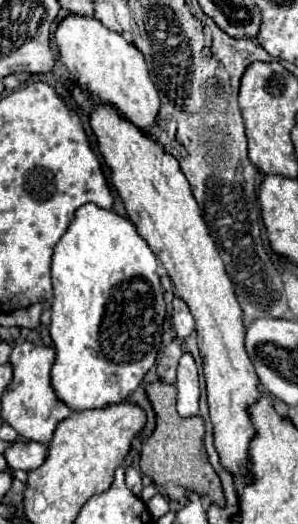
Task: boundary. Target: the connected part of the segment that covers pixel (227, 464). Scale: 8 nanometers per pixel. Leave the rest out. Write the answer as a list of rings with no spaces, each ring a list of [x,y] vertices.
[[[74,88],[72,96],[76,104],[90,114],[100,152],[112,172],[112,184],[126,206],[128,218],[136,224],[138,234],[148,242],[156,258],[160,258],[176,288],[176,296],[188,304],[196,320],[210,420],[214,426],[214,446],[220,464],[236,480],[252,484],[254,478],[248,472],[248,448],[256,438],[256,428],[250,418],[250,406],[260,400],[262,392],[258,388],[260,384],[254,366],[244,350],[242,308],[210,230],[190,192],[190,184],[182,176],[178,162],[166,154],[158,142],[144,136],[134,124],[124,120],[112,106],[96,104],[82,88]]]

